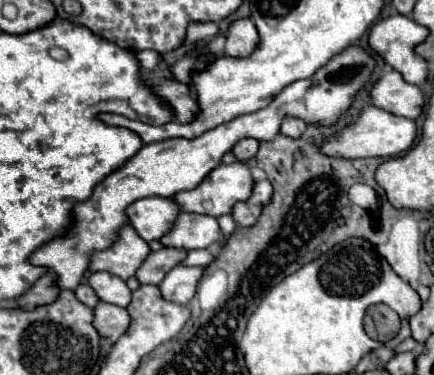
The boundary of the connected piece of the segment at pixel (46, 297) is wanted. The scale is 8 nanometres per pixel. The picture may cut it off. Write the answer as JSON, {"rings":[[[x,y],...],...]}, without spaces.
{"rings":[[[46,273],[44,277],[40,277],[36,281],[36,285],[30,287],[28,293],[24,293],[20,299],[18,299],[18,307],[20,309],[34,309],[38,305],[48,305],[48,303],[54,303],[60,295],[60,287],[56,285],[56,275],[52,273]]]}

